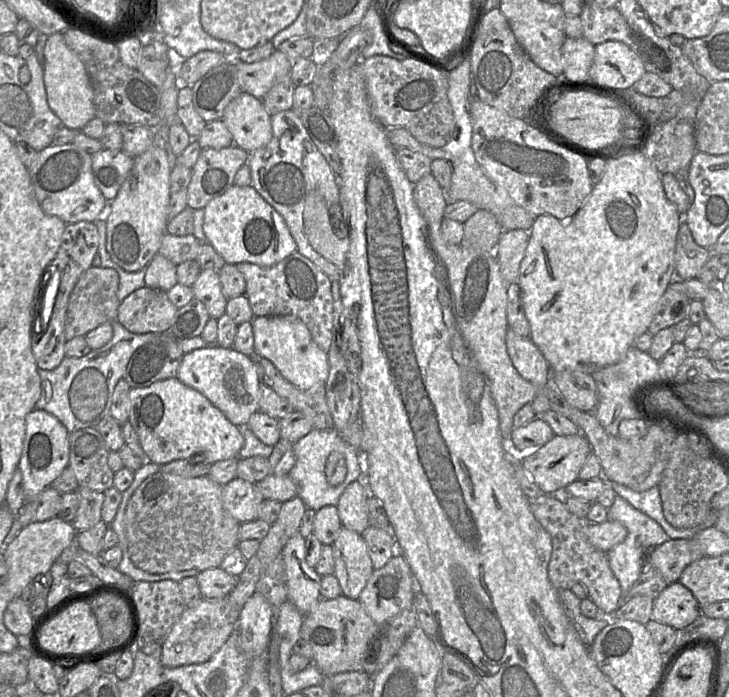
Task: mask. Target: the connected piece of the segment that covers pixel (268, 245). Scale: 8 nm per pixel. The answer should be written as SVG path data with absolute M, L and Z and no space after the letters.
M232 185L203 209L206 240L227 264L253 263L271 267L297 251L283 217L251 185Z

